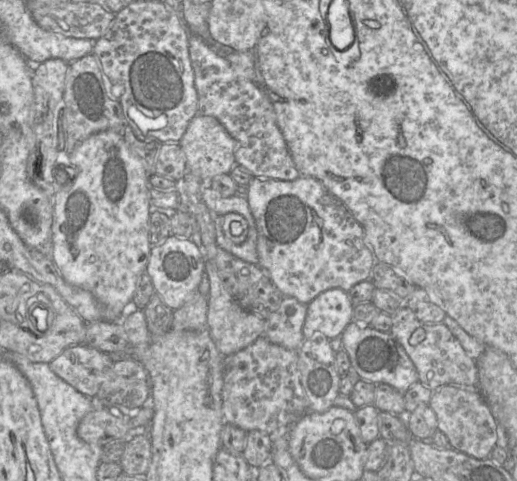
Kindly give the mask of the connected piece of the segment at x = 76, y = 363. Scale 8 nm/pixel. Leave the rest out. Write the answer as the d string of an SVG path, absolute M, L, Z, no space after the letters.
M76 345L65 349L49 366L78 392L95 397L113 363L107 353L87 345Z

